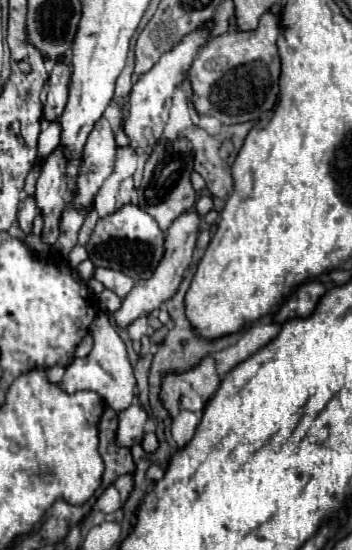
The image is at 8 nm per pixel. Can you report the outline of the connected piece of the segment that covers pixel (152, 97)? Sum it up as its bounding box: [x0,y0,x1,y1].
[122,30,210,150]

